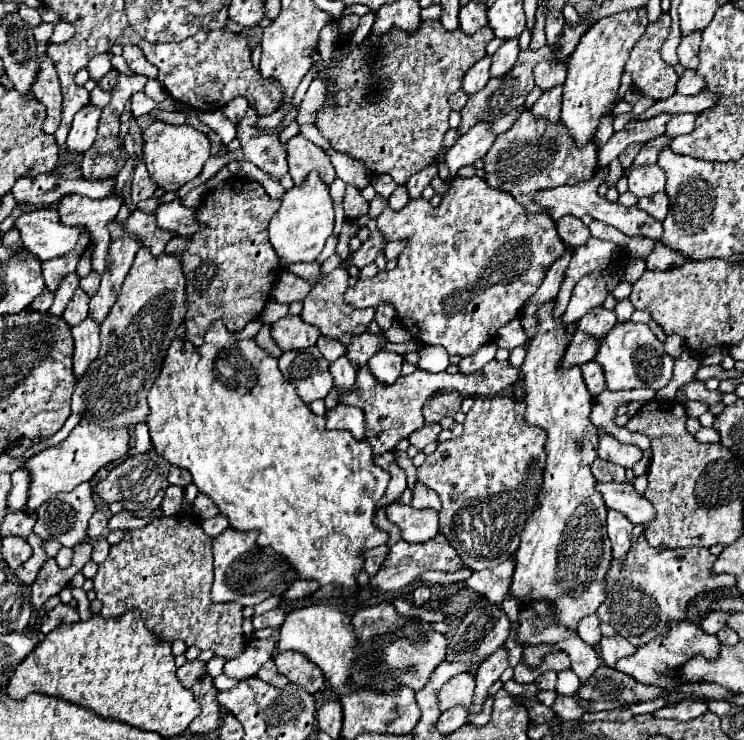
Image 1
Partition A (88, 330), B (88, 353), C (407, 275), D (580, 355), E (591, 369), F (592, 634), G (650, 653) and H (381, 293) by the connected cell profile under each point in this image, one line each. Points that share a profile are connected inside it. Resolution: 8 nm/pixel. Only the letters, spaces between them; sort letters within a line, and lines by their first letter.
A B
C H
D
E
F
G

